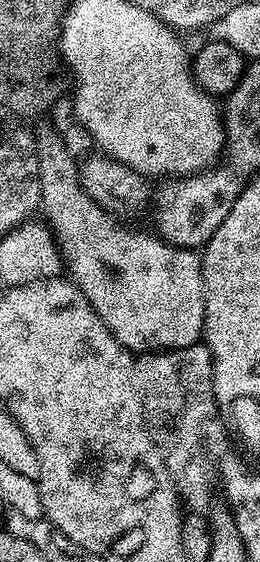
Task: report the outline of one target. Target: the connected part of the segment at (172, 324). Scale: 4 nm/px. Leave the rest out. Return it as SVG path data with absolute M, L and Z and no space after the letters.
M47 131L41 137L35 138L36 158L38 159L38 175L40 176L40 203L42 206L43 216L46 218L47 224L50 226L53 237L56 238L63 262L66 264L72 274L71 280L77 289L82 290L86 295L86 299L94 307L94 311L102 319L102 323L106 323L106 327L114 335L114 339L118 339L120 345L125 345L127 349L131 349L133 354L154 353L157 351L167 351L170 349L185 349L191 345L197 344L204 336L204 276L200 270L200 257L193 250L177 249L176 246L168 244L167 241L161 241L159 236L146 233L131 233L128 229L123 229L119 225L117 218L109 213L107 209L103 209L98 203L94 203L94 199L90 199L90 195L86 195L86 191L80 182L80 170L77 158L70 155L70 151L66 151L66 147L62 143L60 134L55 131Z

